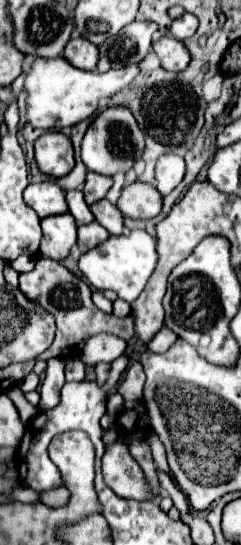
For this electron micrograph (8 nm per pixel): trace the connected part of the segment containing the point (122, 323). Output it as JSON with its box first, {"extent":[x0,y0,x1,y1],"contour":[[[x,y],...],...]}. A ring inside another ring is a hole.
{"extent":[19,258,135,360],"contour":[[[39,258],[35,264],[35,270],[25,272],[19,276],[19,290],[31,300],[37,302],[45,312],[55,316],[57,322],[57,336],[55,342],[51,344],[51,348],[43,354],[43,360],[49,358],[73,358],[81,352],[83,344],[87,338],[99,334],[99,332],[107,332],[107,334],[115,334],[123,340],[129,340],[135,330],[133,330],[133,320],[131,316],[127,318],[115,318],[113,314],[105,314],[101,312],[93,302],[91,302],[91,290],[89,286],[81,280],[81,278],[73,278],[73,274],[61,264],[55,262],[51,258]]]}

